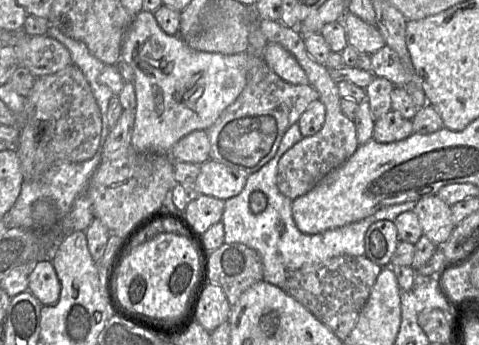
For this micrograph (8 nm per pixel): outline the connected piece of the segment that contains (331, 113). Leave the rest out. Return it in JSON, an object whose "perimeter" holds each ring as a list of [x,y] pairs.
{"perimeter":[[[258,18],[258,25],[268,42],[280,44],[293,55],[306,73],[309,84],[316,89],[319,99],[326,108],[325,121],[322,128],[314,135],[302,139],[287,150],[281,157],[277,168],[277,186],[279,191],[290,198],[296,198],[308,193],[328,173],[347,161],[357,150],[356,126],[353,120],[347,118],[340,106],[341,96],[337,83],[331,78],[325,65],[314,61],[306,51],[303,36],[297,28],[289,28],[280,21]]]}

